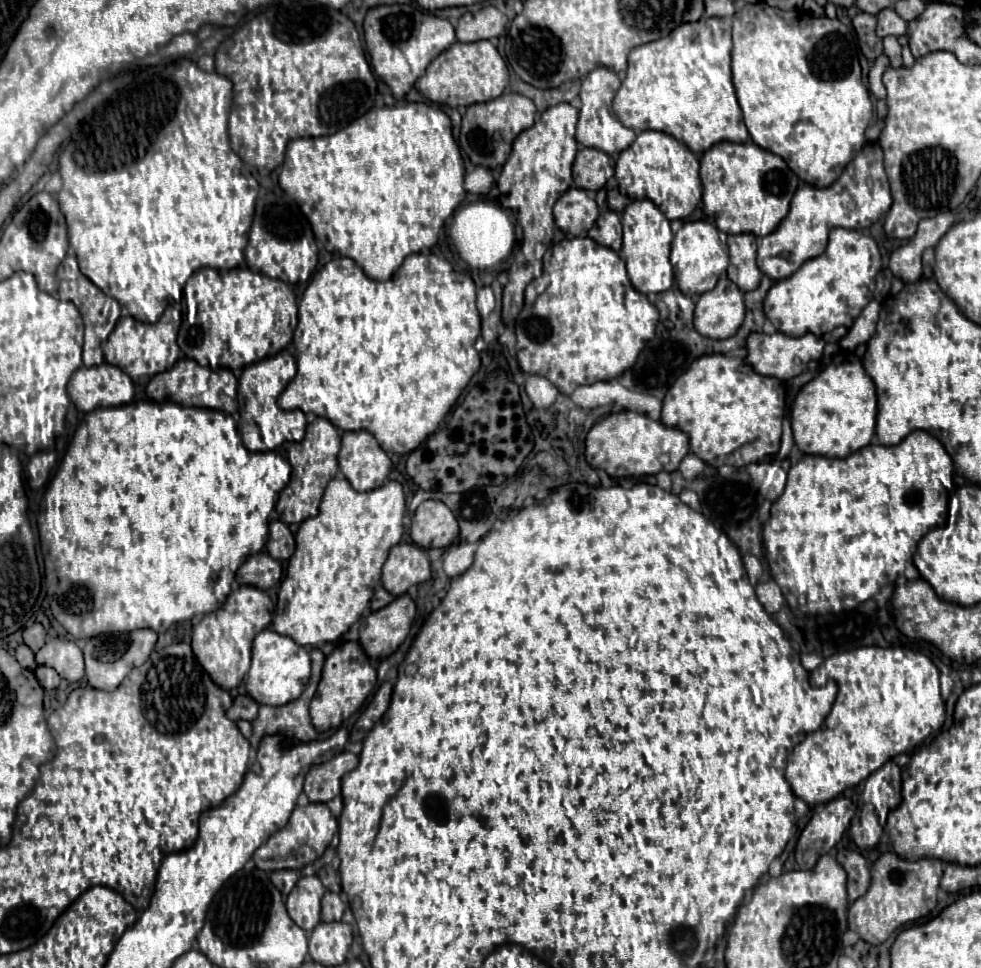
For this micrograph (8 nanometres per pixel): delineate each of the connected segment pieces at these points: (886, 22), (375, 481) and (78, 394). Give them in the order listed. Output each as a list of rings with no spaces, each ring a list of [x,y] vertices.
[[[886,8],[882,10],[878,16],[878,28],[876,28],[876,34],[880,38],[892,34],[892,36],[902,36],[906,32],[906,22],[894,12],[894,8]]]
[[[366,430],[346,432],[342,436],[342,450],[338,454],[338,462],[340,472],[358,492],[382,486],[392,468],[392,460],[378,446],[376,438]]]
[[[82,366],[68,382],[68,396],[78,410],[90,412],[98,406],[122,406],[132,402],[134,384],[118,366]]]

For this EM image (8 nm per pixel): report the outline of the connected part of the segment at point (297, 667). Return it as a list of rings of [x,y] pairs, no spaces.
[[[272,628],[262,630],[254,638],[252,646],[252,668],[246,676],[246,692],[258,702],[268,706],[282,706],[290,700],[296,700],[310,676],[310,656],[308,650],[296,644],[292,638],[280,636]]]

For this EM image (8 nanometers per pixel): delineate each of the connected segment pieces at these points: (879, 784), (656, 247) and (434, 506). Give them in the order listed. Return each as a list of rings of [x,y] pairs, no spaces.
[[[888,762],[886,766],[882,766],[878,772],[874,772],[872,776],[866,779],[864,790],[858,804],[858,812],[852,818],[852,824],[850,824],[850,830],[848,830],[850,832],[850,838],[854,840],[854,844],[858,848],[870,850],[870,848],[874,848],[880,842],[889,812],[897,808],[902,800],[900,786],[901,775],[902,769],[898,768],[896,764]]]
[[[632,200],[622,214],[622,228],[624,228],[624,244],[620,256],[626,262],[632,286],[642,294],[648,292],[658,294],[668,290],[674,282],[672,264],[670,264],[670,242],[672,242],[670,220],[654,206],[654,202]]]
[[[426,500],[416,508],[410,536],[420,548],[446,548],[458,538],[458,534],[458,522],[444,502]]]

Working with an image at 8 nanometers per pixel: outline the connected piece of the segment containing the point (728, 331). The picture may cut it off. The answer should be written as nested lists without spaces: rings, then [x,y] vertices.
[[[722,274],[718,286],[702,294],[696,302],[694,326],[702,336],[724,340],[738,332],[744,316],[746,306],[742,292]]]

